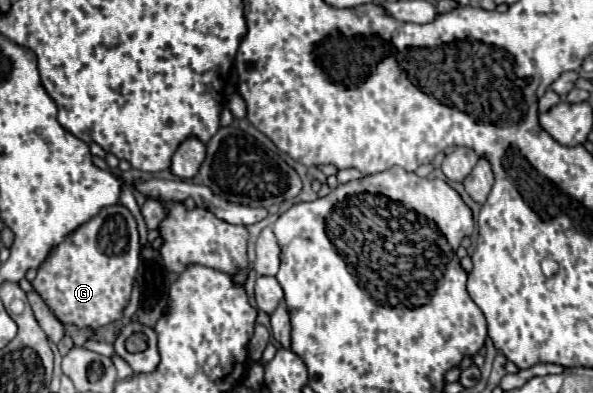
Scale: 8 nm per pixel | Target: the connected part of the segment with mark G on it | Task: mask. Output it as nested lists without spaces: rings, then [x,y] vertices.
[[[116,203],[66,237],[40,265],[32,287],[62,323],[98,329],[122,319],[140,265],[140,235],[132,213]]]

